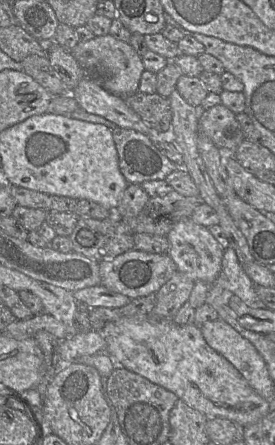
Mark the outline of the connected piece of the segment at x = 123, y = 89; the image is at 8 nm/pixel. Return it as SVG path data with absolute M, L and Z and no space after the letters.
M109 34L96 36L87 42L79 42L71 53L87 74L96 76L98 83L106 91L121 98L129 97L139 91L141 75L145 69L142 57L129 43L117 40Z

